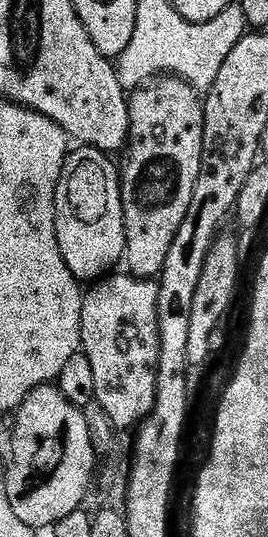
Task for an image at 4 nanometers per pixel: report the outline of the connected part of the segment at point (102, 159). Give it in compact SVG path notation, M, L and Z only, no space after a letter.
M80 145L69 150L56 190L58 245L70 273L81 281L99 281L115 272L126 249L120 172L117 164L108 159L111 158L96 147Z

